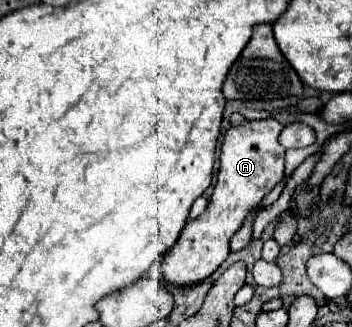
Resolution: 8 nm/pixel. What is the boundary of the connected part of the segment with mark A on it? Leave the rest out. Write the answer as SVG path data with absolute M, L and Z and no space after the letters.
M270 117L262 121L248 121L248 125L232 127L226 133L214 193L206 211L200 217L186 221L178 241L162 259L162 273L166 283L176 287L198 285L206 281L230 255L230 239L240 229L248 211L282 181L286 151L278 143L282 127L284 125L278 119Z

